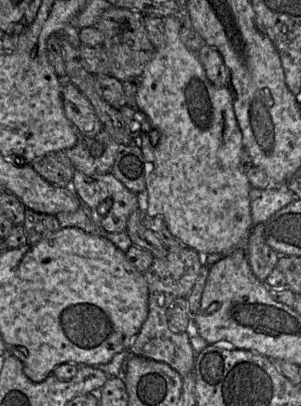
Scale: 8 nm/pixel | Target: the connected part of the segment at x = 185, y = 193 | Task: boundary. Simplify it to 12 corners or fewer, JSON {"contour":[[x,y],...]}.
{"contour":[[180,20],[140,76],[146,213],[225,257],[253,228],[242,131]]}

